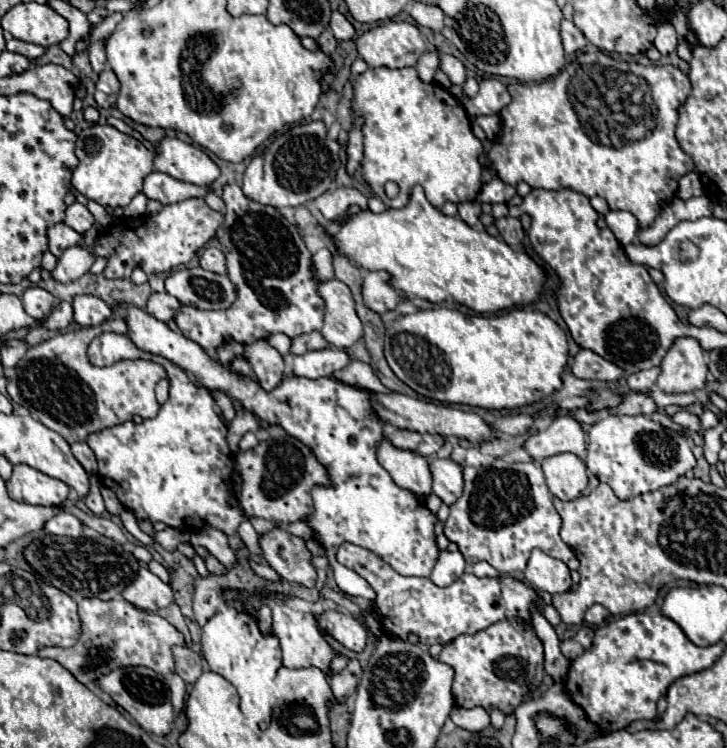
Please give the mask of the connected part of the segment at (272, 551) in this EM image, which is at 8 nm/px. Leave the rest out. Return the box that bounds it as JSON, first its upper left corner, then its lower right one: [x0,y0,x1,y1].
[260,527,316,587]

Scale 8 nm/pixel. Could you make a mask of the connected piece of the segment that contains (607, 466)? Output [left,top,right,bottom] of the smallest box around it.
[586,415,696,499]

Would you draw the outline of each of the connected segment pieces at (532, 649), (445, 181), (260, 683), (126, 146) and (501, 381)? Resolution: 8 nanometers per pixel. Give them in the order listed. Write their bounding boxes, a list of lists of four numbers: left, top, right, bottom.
[[438,619,544,715],[352,67,484,209],[202,606,282,729],[72,123,154,207],[384,309,568,409]]

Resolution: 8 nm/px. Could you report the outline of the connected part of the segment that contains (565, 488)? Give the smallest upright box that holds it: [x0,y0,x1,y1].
[542,453,588,501]

